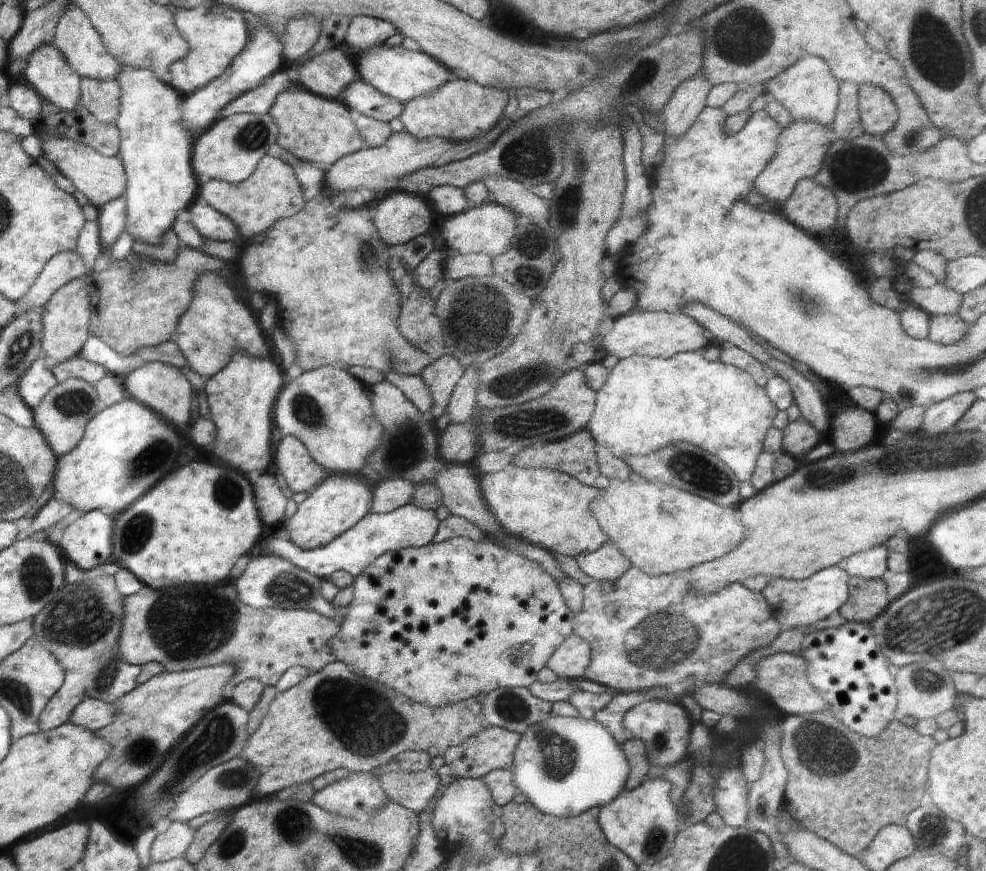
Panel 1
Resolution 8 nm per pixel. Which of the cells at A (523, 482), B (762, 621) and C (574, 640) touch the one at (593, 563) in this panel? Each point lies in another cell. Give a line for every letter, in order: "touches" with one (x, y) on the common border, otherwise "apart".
A: touches (593, 551)
B: touches (612, 580)
C: apart

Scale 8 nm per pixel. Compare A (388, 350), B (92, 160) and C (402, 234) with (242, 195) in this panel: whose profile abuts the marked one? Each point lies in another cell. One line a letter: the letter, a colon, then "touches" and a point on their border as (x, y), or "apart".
A: touches (285, 217)
B: apart
C: apart

